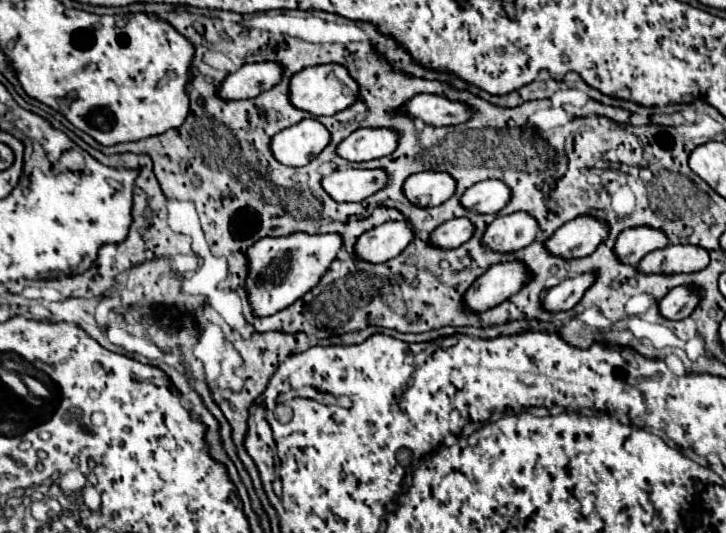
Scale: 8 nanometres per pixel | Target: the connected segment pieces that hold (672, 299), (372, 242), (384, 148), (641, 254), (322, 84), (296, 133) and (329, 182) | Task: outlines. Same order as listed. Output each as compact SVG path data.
M680 285L674 287L662 301L660 301L660 313L666 319L686 319L700 303L700 293L696 285Z
M406 219L388 221L384 225L374 227L366 235L358 237L356 251L360 259L370 263L384 263L396 255L400 255L408 243L414 239L414 225Z
M366 127L354 131L338 145L338 155L348 161L370 161L390 155L400 141L400 131L388 127Z
M640 225L640 227L630 227L622 231L616 239L614 253L622 263L634 263L638 265L650 251L668 247L670 239L662 229Z
M330 63L330 65L318 65L318 67L306 67L300 73L294 75L290 81L290 103L294 107L310 111L312 115L336 115L338 111L348 109L358 99L358 83L352 79L346 67Z
M302 119L294 127L288 127L274 135L274 157L288 167L300 167L310 163L318 153L330 145L330 131L316 119Z
M336 169L322 179L326 193L342 201L362 201L388 185L388 173L384 169Z

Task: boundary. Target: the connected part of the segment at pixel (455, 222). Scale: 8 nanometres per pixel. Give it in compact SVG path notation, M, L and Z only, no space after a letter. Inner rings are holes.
M458 217L458 219L450 219L450 221L442 223L434 231L434 235L430 235L430 241L442 249L454 249L454 247L460 247L462 243L466 243L474 235L474 231L476 231L476 227L470 219Z

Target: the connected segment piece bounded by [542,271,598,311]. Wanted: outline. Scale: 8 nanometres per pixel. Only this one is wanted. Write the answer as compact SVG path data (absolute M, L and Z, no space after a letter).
M588 271L588 273L576 275L576 277L564 279L556 287L548 289L546 299L542 301L542 305L548 311L566 311L566 309L572 309L582 299L582 295L586 293L586 289L596 281L596 277L598 275L594 271Z

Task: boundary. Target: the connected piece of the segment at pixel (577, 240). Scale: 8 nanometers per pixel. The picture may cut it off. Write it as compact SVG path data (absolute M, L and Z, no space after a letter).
M580 215L564 223L548 241L546 249L564 259L590 255L610 233L610 225L594 215Z

